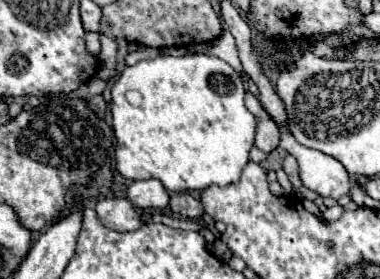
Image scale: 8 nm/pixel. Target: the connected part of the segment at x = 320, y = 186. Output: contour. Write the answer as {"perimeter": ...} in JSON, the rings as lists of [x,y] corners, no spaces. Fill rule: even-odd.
{"perimeter":[[[280,127],[279,146],[298,159],[300,179],[304,187],[308,187],[320,197],[340,199],[344,195],[350,195],[352,187],[360,187],[360,189],[364,187],[360,181],[350,177],[350,173],[344,169],[344,165],[338,159],[322,151],[298,145],[293,135],[282,127]]]}

